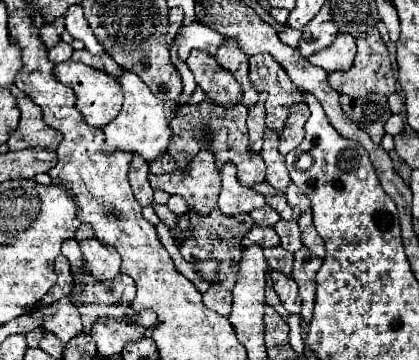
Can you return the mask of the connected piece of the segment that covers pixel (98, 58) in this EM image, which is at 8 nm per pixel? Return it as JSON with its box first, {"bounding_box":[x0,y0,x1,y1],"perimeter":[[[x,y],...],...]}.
{"bounding_box":[72,50,124,78],"perimeter":[[[76,50],[76,52],[72,54],[72,60],[82,62],[82,64],[88,64],[88,66],[92,66],[92,68],[98,68],[98,70],[110,74],[110,76],[116,76],[116,78],[118,78],[118,74],[124,72],[124,70],[110,58],[110,54],[90,54],[90,52],[86,52],[86,50]]]}

